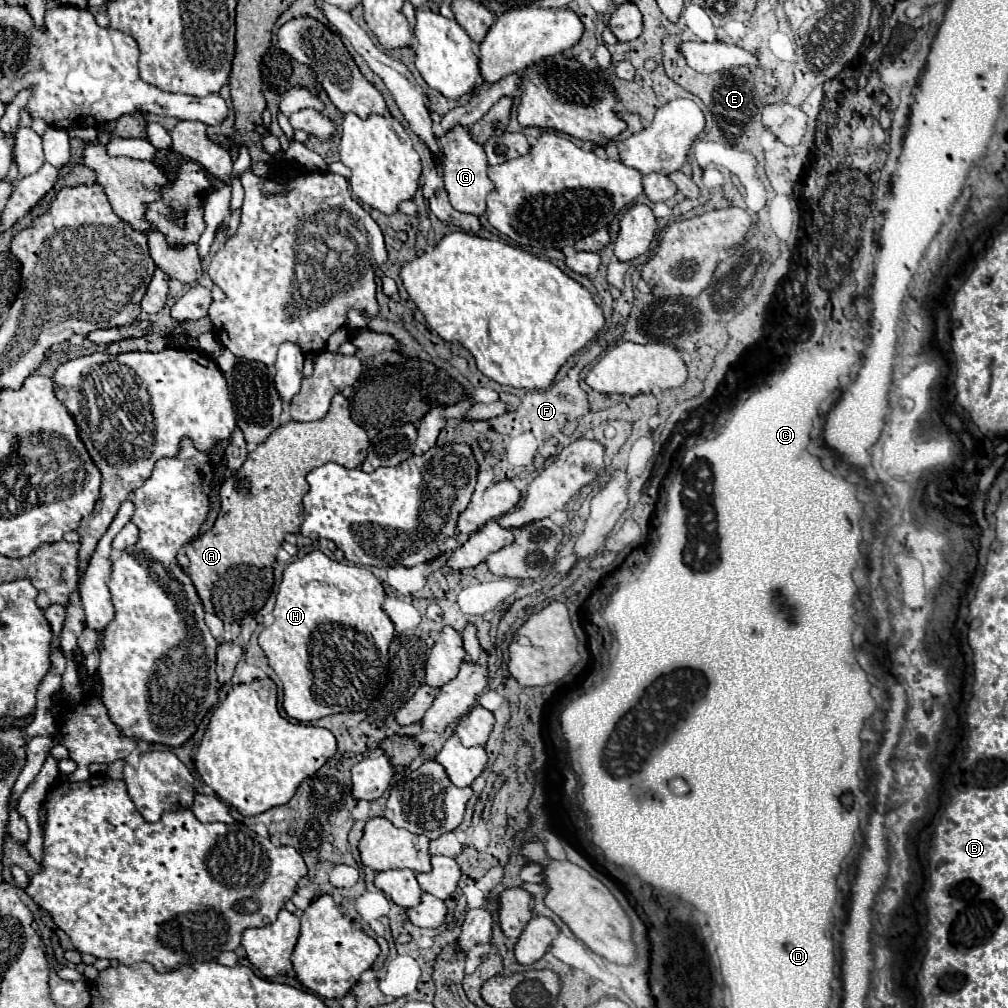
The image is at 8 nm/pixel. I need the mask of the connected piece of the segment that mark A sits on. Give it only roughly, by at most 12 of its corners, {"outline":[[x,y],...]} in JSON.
{"outline":[[335,395],[289,421],[221,487],[185,545],[207,613],[257,613],[303,523],[305,475],[357,469],[369,439]]}

